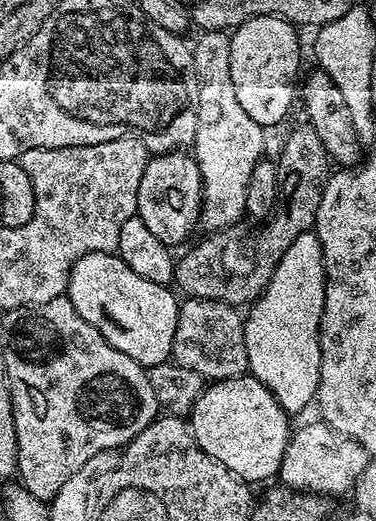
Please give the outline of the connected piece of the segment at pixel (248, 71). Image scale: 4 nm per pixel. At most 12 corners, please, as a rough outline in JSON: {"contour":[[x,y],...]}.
{"contour":[[279,16],[230,33],[237,102],[265,130],[297,100],[299,36]]}

